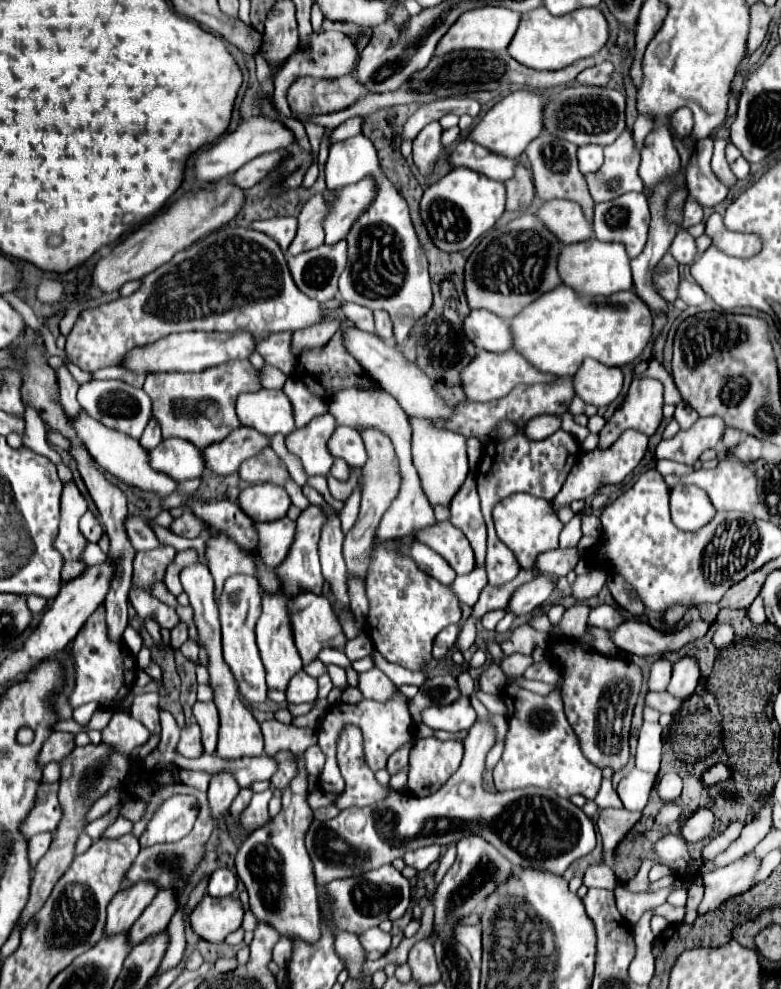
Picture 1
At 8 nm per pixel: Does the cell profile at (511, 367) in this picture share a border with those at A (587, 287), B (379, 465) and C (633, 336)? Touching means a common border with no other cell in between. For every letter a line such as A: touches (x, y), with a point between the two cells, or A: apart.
A: apart
B: apart
C: touches (535, 366)

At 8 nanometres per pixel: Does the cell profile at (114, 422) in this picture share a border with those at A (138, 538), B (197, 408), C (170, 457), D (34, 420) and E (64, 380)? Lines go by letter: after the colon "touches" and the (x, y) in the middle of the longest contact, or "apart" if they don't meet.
A: apart
B: touches (150, 400)
C: apart
D: apart
E: touches (76, 398)

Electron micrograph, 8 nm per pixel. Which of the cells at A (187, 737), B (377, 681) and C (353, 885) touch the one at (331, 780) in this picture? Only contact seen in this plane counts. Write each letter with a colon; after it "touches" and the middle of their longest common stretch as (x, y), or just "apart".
A: apart
B: touches (379, 700)
C: apart

